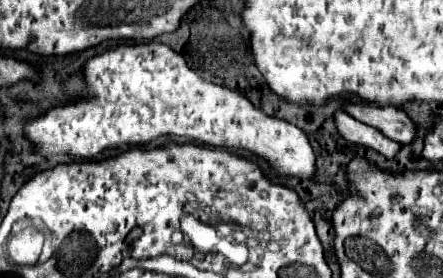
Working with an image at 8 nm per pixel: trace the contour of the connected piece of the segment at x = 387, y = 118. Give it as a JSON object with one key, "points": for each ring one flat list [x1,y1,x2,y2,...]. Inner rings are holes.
{"points":[[343,101,343,111,347,111,357,121,363,121,365,125,379,129,385,137,389,137,401,145,411,143,415,137,413,121,397,107,391,107,391,105,389,107,377,107,377,105]]}

